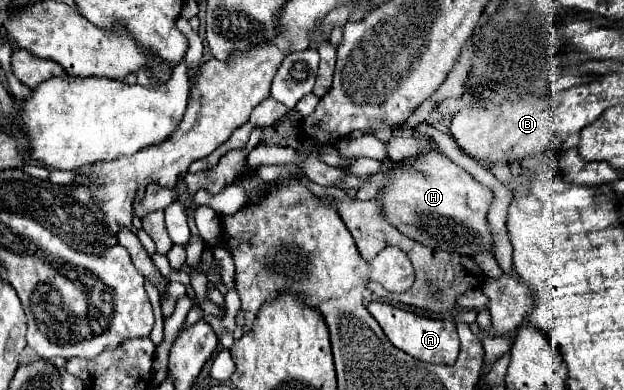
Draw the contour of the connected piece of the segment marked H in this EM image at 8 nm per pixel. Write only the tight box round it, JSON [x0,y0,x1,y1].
[357,151,493,255]

